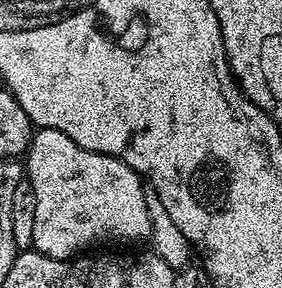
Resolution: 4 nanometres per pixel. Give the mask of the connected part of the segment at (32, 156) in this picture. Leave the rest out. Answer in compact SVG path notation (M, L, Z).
M42 128L32 133L32 143L28 145L26 153L26 179L34 186L34 238L32 239L32 248L50 258L58 258L59 260L71 260L79 257L85 251L87 244L136 244L139 240L147 241L152 235L152 227L150 226L150 214L146 210L146 191L145 181L130 166L126 166L126 162L122 162L113 156L107 156L101 152L91 152L82 146L78 146L78 142L74 142L66 134L62 134L62 130L54 130L53 128Z

